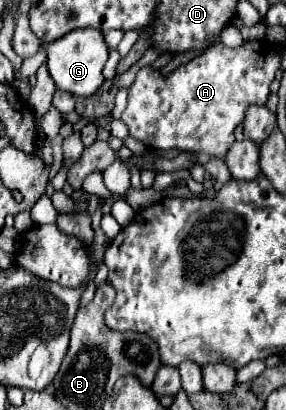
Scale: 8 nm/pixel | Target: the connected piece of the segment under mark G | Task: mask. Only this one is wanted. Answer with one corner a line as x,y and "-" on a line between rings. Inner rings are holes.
74,29
72,33
66,33
64,37
56,39
46,47
48,53
48,73
56,85
58,91
66,91
74,97
88,99
96,95
100,85
104,83
102,69
108,61
108,43
104,41
104,35
96,29

